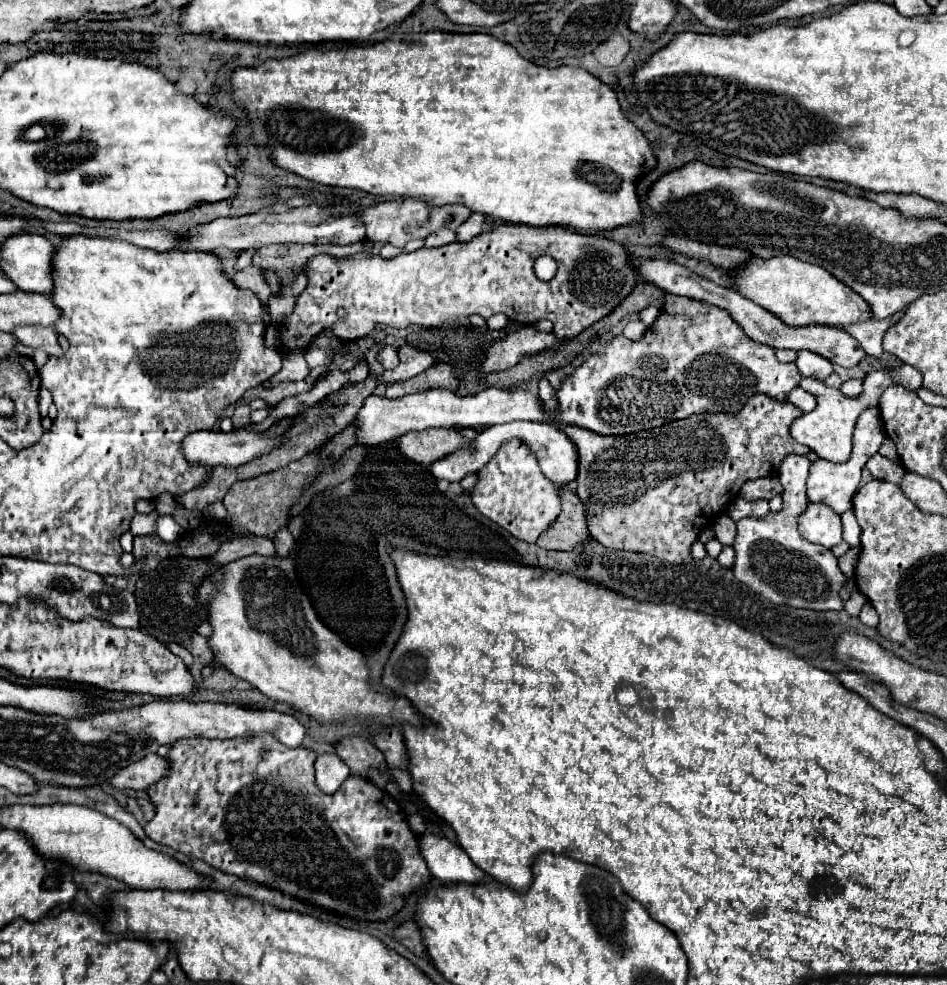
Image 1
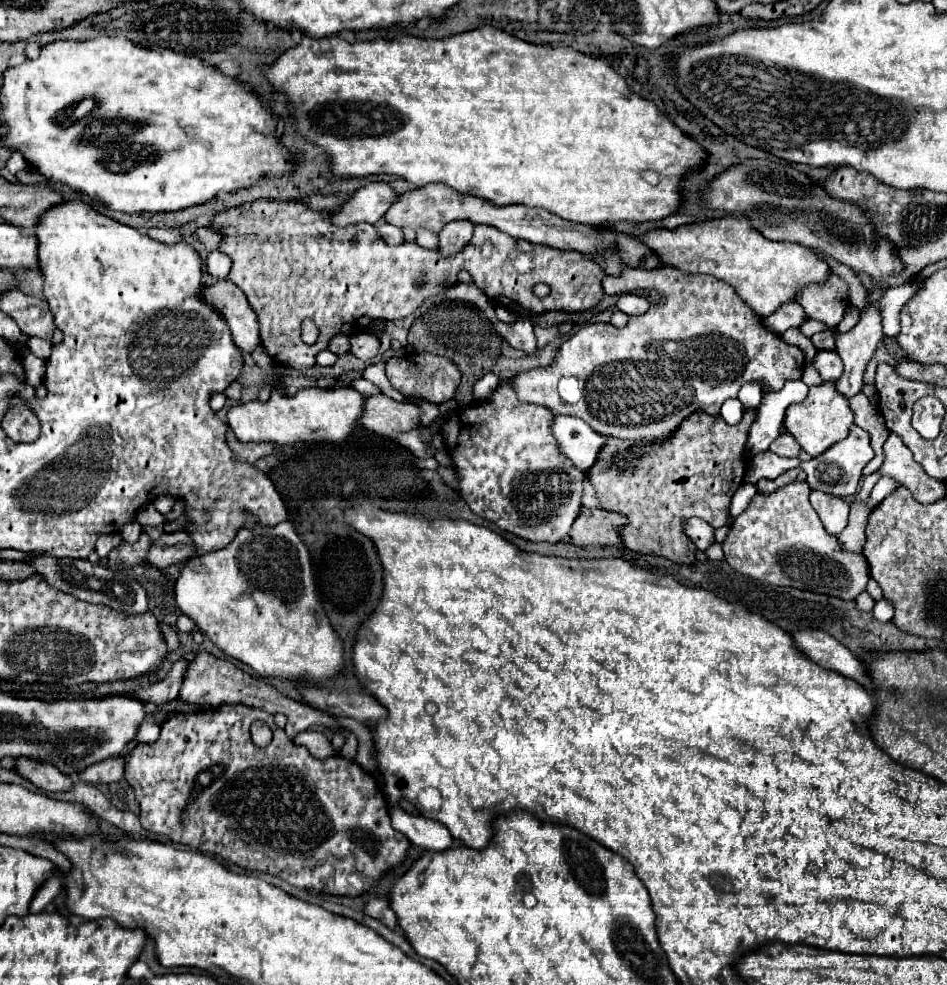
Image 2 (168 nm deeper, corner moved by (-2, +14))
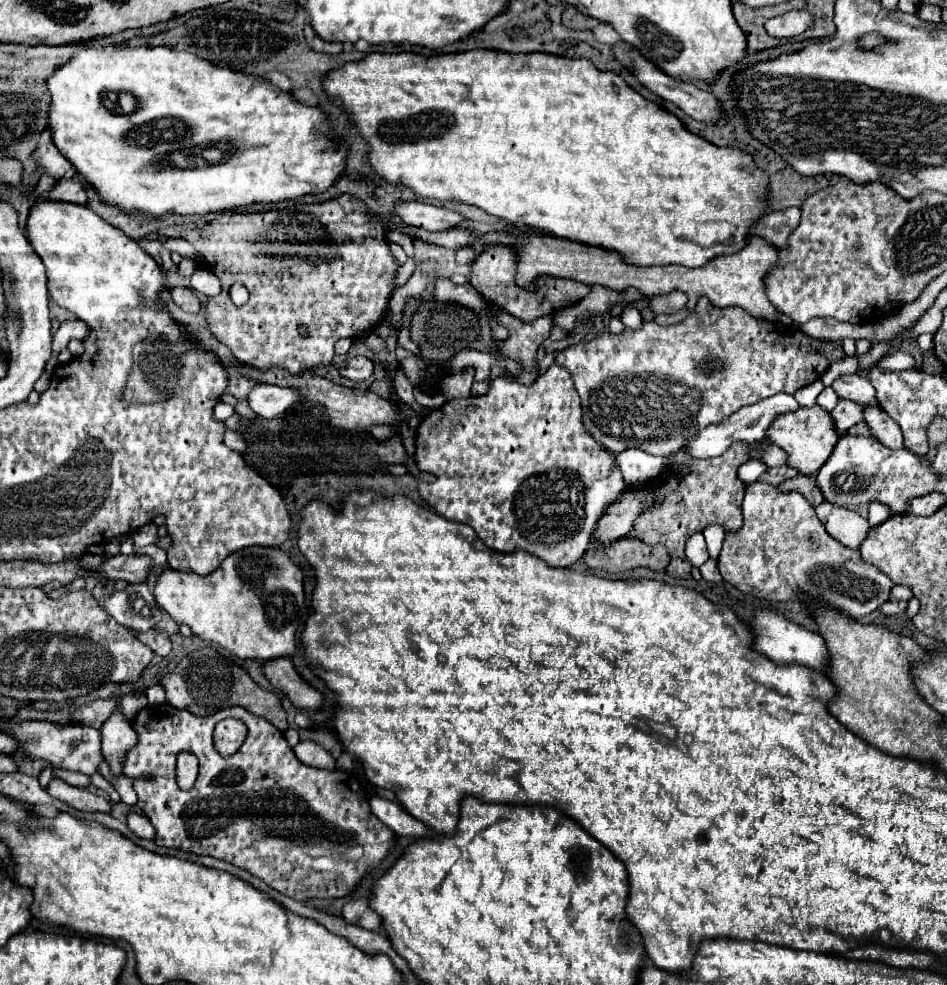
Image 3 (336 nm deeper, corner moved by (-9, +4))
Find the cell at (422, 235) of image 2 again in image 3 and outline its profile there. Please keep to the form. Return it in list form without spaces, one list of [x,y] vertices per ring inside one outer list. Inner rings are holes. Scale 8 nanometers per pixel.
[[[410,258],[404,266],[396,268],[396,272],[394,272],[394,286],[404,286],[404,284],[406,284],[406,280],[412,276],[414,266],[416,266],[416,260],[414,260],[414,258]]]

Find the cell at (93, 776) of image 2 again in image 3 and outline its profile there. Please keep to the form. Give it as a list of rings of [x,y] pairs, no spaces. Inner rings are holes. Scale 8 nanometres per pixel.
[[[58,768],[52,770],[52,776],[60,778],[60,780],[66,780],[68,784],[74,784],[74,786],[86,786],[90,782],[90,778],[80,774],[80,772],[64,772],[64,770],[58,770]]]

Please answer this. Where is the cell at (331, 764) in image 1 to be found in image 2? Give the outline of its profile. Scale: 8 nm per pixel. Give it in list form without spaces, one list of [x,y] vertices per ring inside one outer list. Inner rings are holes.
[[[313,730],[301,732],[301,734],[297,734],[293,738],[293,742],[303,744],[319,760],[327,760],[327,758],[333,758],[337,754],[333,744],[331,744],[331,740],[323,732],[313,732]]]

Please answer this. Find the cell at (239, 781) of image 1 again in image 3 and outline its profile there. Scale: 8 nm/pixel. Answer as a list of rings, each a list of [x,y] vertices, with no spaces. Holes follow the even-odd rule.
[[[164,702],[140,710],[132,720],[132,728],[138,734],[138,744],[126,752],[122,776],[134,778],[138,808],[156,828],[154,842],[158,846],[220,858],[294,900],[348,896],[358,880],[380,864],[394,846],[394,832],[372,816],[366,792],[354,776],[344,770],[304,766],[276,726],[262,716],[252,716],[252,712],[246,712],[240,706],[198,718],[188,710],[178,710]],[[220,718],[240,718],[248,728],[244,744],[228,758],[220,756],[212,744],[212,732]],[[182,750],[194,752],[200,760],[200,774],[188,792],[180,790],[176,784],[176,754]],[[148,772],[152,778],[142,778],[142,774]]]

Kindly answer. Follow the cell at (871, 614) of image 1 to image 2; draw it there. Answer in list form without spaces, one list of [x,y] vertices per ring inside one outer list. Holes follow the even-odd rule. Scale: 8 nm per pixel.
[[[879,600],[875,602],[875,608],[873,608],[873,616],[881,622],[889,622],[893,618],[893,604],[887,602],[887,600]]]

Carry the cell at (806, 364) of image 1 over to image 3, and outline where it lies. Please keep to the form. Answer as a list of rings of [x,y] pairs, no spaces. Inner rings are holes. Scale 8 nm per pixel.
[[[860,374],[840,376],[838,380],[834,380],[832,388],[834,388],[834,392],[838,394],[838,398],[852,400],[852,402],[864,406],[864,408],[868,408],[868,406],[878,406],[876,390],[872,388],[870,380],[868,380],[868,378],[862,378]]]

